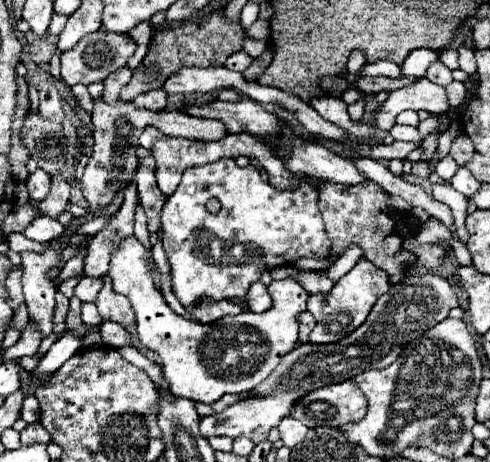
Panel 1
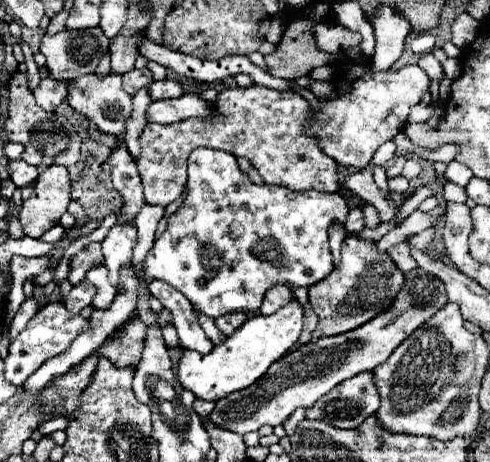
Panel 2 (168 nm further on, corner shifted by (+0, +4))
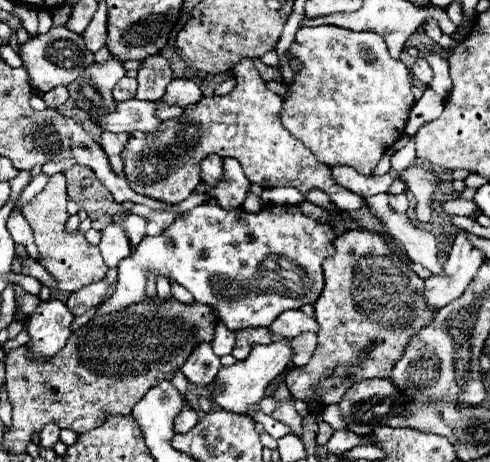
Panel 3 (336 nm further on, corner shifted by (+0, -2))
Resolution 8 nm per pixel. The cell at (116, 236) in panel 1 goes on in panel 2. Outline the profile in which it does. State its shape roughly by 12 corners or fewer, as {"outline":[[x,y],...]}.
{"outline":[[125,142],[111,150],[113,186],[125,204],[121,216],[135,220],[143,190]]}

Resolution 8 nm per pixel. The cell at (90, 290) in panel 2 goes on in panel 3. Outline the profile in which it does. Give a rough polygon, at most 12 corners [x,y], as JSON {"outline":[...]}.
{"outline":[[107,280],[93,282],[67,300],[73,316],[99,306]]}

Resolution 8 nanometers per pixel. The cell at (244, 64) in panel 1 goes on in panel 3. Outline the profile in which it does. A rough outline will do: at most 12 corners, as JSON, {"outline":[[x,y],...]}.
{"outline":[[61,28],[21,46],[29,84],[69,86],[93,64],[83,36]]}

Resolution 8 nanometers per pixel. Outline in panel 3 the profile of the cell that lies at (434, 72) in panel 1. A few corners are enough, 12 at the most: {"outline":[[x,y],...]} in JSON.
{"outline":[[417,58],[411,72],[419,82],[429,84],[433,70],[425,58]]}

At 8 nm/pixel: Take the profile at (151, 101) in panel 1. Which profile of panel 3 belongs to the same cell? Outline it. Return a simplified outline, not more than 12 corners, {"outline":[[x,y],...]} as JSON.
{"outline":[[173,80],[161,102],[167,106],[191,106],[201,90],[191,80]]}

